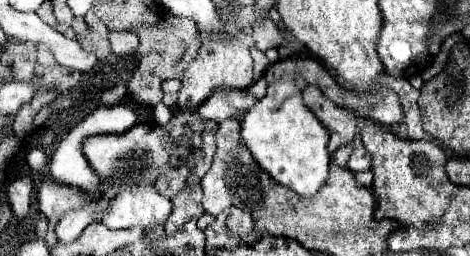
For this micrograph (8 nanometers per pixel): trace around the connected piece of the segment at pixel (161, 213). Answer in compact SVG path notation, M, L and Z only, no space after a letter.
M137 184L125 186L119 194L111 200L103 224L109 230L121 228L149 228L153 222L163 224L171 214L171 200L155 190L153 184Z

